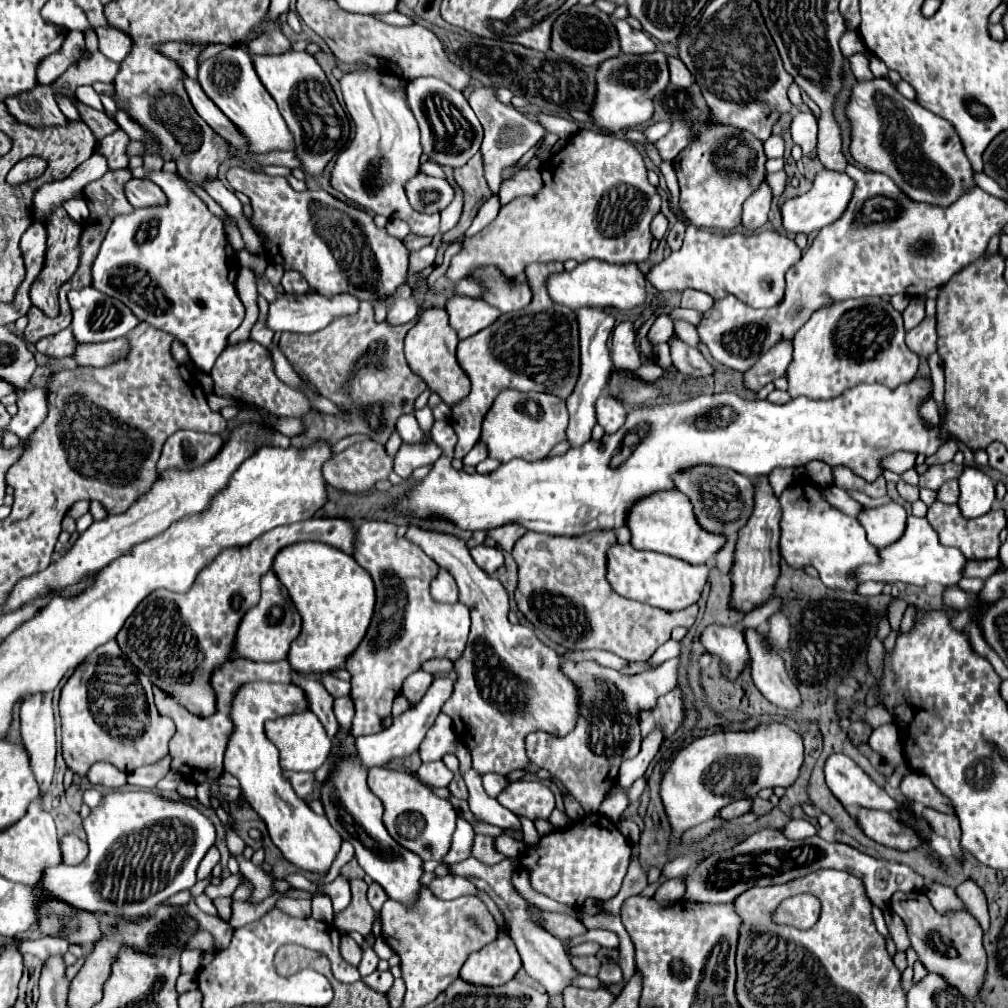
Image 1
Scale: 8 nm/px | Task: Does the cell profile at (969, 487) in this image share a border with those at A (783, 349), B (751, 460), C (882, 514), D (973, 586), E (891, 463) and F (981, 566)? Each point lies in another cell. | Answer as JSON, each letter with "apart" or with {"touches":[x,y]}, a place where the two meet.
{"A":"apart","B":"apart","C":"apart","D":"apart","E":"apart","F":"apart"}

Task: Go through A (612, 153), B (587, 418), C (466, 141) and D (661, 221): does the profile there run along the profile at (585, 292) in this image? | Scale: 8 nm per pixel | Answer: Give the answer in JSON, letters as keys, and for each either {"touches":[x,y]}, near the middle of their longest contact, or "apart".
{"A":{"touches":[607,261]},"B":{"touches":[592,308]},"C":"apart","D":"apart"}

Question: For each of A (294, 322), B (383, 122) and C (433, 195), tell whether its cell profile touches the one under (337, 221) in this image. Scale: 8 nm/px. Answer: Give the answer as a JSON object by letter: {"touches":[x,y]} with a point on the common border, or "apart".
{"A":{"touches":[336,293]},"B":{"touches":[364,209]},"C":"apart"}

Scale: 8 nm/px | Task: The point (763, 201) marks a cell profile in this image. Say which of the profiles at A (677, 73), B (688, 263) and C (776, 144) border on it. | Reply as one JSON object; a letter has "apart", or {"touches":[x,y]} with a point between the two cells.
{"A":"apart","B":{"touches":[751,230]},"C":"apart"}

